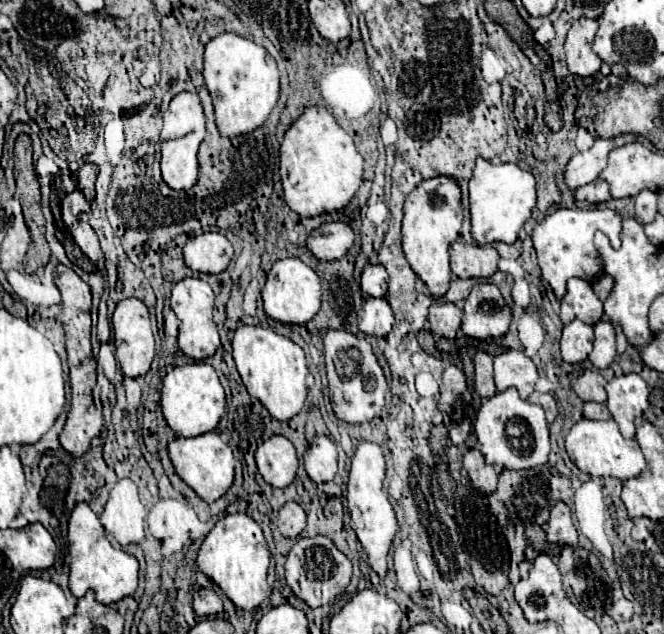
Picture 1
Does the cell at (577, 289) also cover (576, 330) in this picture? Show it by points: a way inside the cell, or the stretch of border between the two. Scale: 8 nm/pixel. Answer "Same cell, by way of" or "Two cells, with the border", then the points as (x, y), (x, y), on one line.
Two cells, with the border (565, 325), (570, 324), (572, 320), (578, 319), (593, 327)

